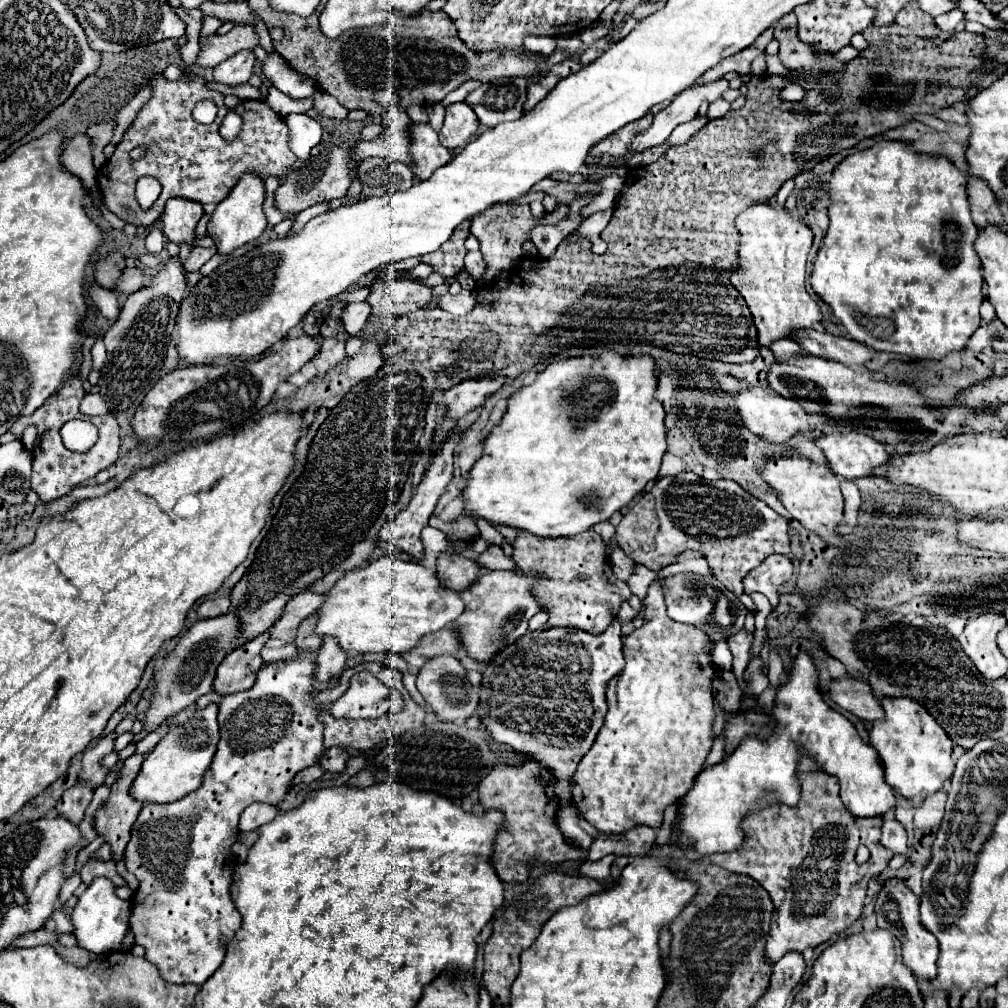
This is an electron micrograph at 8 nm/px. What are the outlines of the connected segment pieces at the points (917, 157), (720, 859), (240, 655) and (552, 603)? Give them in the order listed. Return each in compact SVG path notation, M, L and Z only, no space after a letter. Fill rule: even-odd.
M882 140L876 142L872 148L854 152L846 156L832 172L830 178L830 200L832 206L828 208L830 212L830 226L824 236L824 246L820 248L816 262L814 262L814 272L810 276L810 284L814 292L834 310L834 316L842 322L842 326L848 330L850 338L874 348L874 350L884 350L884 352L896 352L904 356L914 356L918 360L940 360L952 350L962 350L968 342L968 338L976 332L980 326L980 302L984 298L982 292L982 266L980 258L974 250L974 240L978 238L978 228L972 222L970 216L970 204L968 204L968 174L958 170L948 158L936 156L936 154L918 154L912 144L900 142L900 140Z
M808 758L800 762L800 784L802 798L798 806L772 804L754 816L746 816L742 828L748 840L734 852L710 856L714 864L728 872L746 874L760 882L774 900L776 910L766 940L770 962L780 960L790 950L802 952L804 948L814 948L846 930L862 914L868 882L886 870L894 856L892 850L880 844L884 818L852 816L840 800L840 782L814 770ZM858 844L866 844L872 854L862 866L854 862Z
M264 632L256 636L254 640L234 648L218 666L218 674L214 680L214 690L220 696L244 692L252 688L256 680L256 672L262 666L262 656L260 648L270 640L270 632Z
M592 528L582 534L570 536L570 538L540 538L540 536L536 538L530 532L518 532L512 548L514 548L514 560L518 564L518 570L522 570L522 572L536 570L536 572L544 574L544 580L540 584L534 584L532 590L538 596L538 600L542 602L544 610L550 612L550 620L548 620L546 628L550 628L550 626L576 626L586 632L600 634L614 620L614 616L620 610L620 604L624 600L628 600L632 594L630 588L626 586L626 582L622 582L614 576L610 562L608 562L608 556L606 556L606 544L604 544L602 536L596 534Z

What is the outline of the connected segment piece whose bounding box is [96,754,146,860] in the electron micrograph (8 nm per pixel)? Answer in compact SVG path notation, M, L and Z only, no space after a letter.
M132 754L130 758L126 758L116 782L112 784L110 798L96 812L96 830L106 838L106 842L110 842L114 860L122 858L124 848L130 840L132 824L136 822L144 806L142 802L130 796L130 786L138 776L144 758L146 754Z

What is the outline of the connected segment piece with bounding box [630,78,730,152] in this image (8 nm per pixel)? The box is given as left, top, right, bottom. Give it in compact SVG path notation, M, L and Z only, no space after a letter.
M718 78L714 82L702 82L702 84L692 84L690 88L686 88L684 92L680 92L670 106L666 106L656 118L654 118L654 124L652 128L648 128L646 132L642 132L640 136L636 136L632 140L632 146L630 146L630 152L636 150L636 152L642 152L646 148L652 148L652 146L658 146L662 142L668 140L670 132L682 124L682 122L688 122L688 120L694 120L696 114L698 114L698 108L702 102L714 102L714 100L720 100L724 92L728 92L730 86L728 86L728 80L726 78Z

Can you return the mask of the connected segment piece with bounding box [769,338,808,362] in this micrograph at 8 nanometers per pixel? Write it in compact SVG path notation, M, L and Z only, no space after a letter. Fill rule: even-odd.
M783 338L773 342L769 347L774 353L777 361L786 361L794 356L806 356L808 352L804 352L804 348L800 348L800 344L796 344L790 338Z

